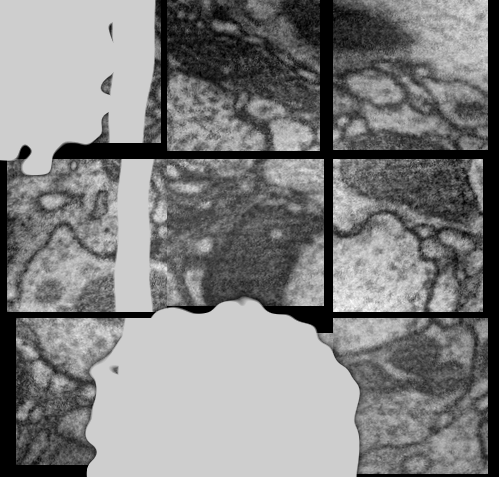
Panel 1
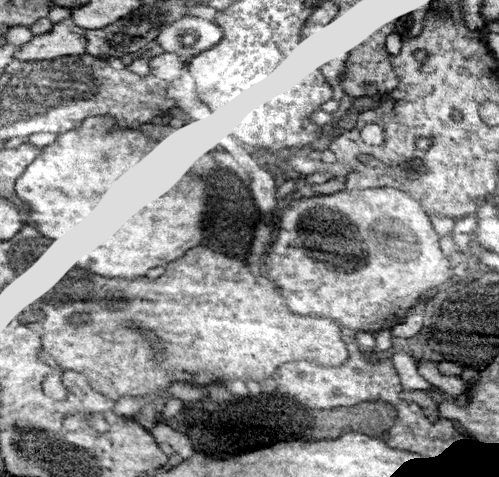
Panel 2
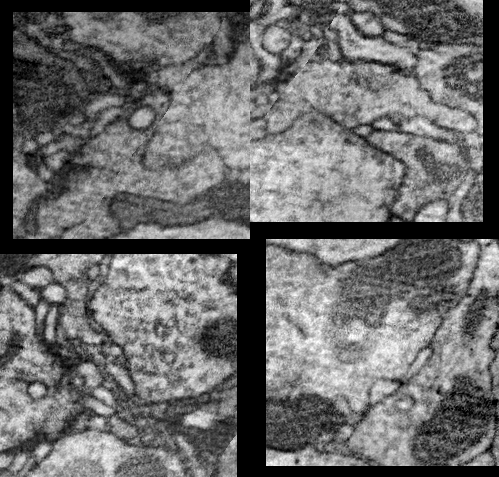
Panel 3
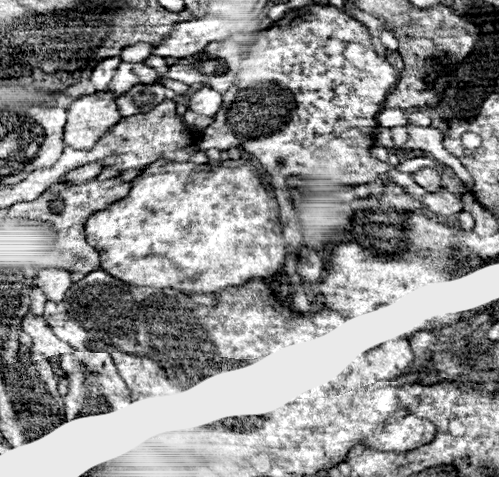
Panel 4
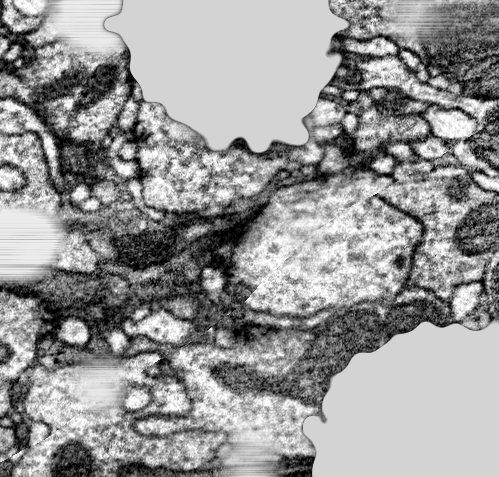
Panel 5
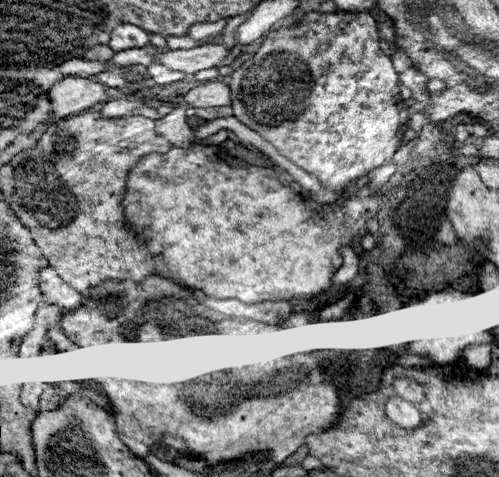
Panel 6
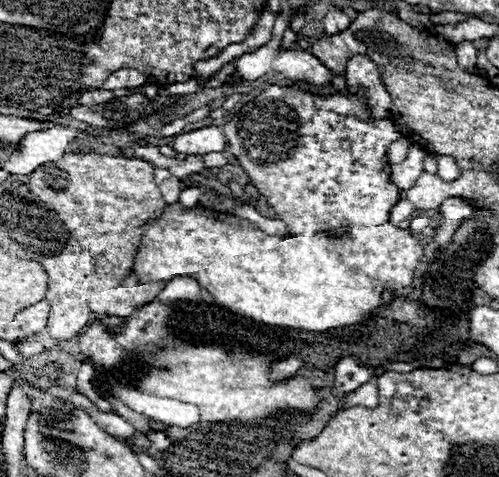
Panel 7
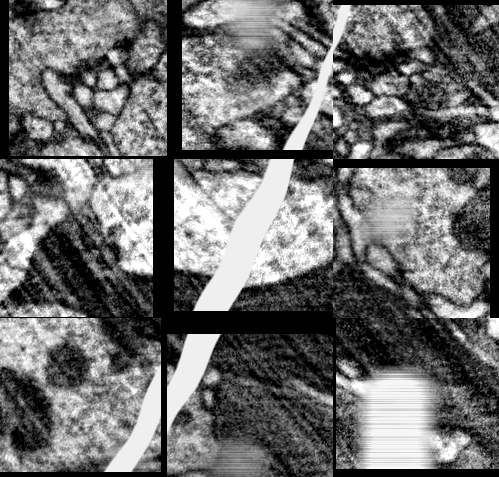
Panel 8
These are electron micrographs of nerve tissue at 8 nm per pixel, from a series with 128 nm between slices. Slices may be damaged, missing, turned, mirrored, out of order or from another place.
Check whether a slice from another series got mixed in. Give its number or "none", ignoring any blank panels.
none

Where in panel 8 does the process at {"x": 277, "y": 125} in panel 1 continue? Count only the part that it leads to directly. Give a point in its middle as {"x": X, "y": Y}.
{"x": 332, "y": 102}

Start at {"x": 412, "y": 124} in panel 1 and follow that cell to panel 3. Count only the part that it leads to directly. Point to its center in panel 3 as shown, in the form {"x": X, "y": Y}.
{"x": 355, "y": 47}

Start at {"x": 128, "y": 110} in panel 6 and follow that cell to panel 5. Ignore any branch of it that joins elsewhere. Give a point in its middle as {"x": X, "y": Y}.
{"x": 431, "y": 147}

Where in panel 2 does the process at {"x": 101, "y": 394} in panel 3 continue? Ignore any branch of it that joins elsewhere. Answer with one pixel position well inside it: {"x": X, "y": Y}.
{"x": 316, "y": 178}

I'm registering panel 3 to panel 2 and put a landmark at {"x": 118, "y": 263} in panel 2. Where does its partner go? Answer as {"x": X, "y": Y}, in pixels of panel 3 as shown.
{"x": 363, "y": 248}

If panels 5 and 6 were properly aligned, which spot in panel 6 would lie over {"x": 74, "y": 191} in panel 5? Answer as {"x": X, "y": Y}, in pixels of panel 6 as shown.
{"x": 464, "y": 137}

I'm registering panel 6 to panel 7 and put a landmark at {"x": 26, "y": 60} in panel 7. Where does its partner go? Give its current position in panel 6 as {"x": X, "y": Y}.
{"x": 21, "y": 9}

